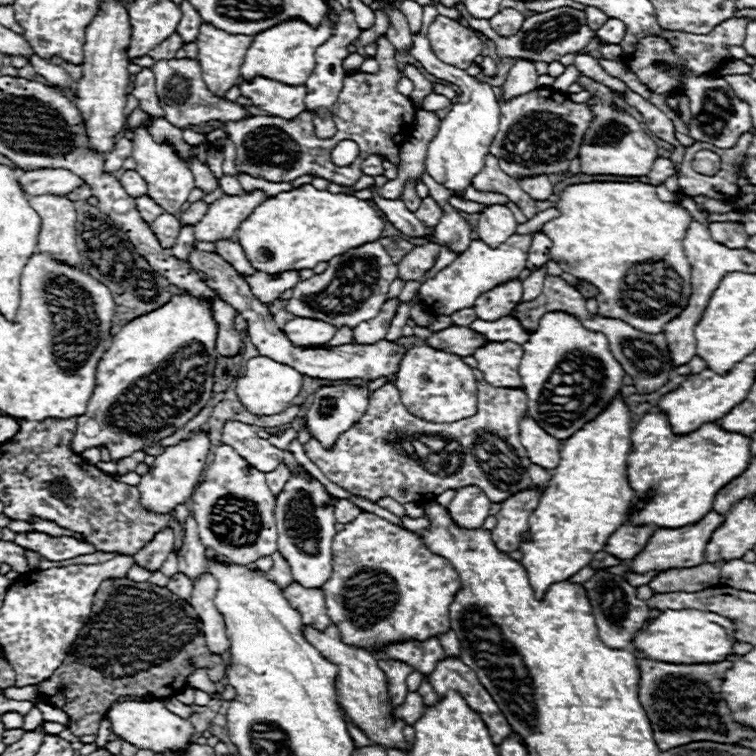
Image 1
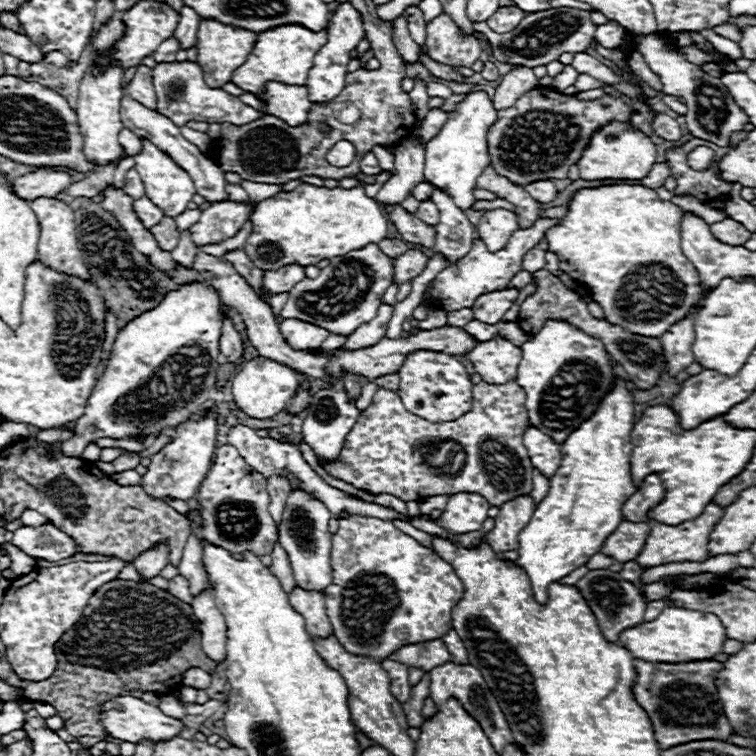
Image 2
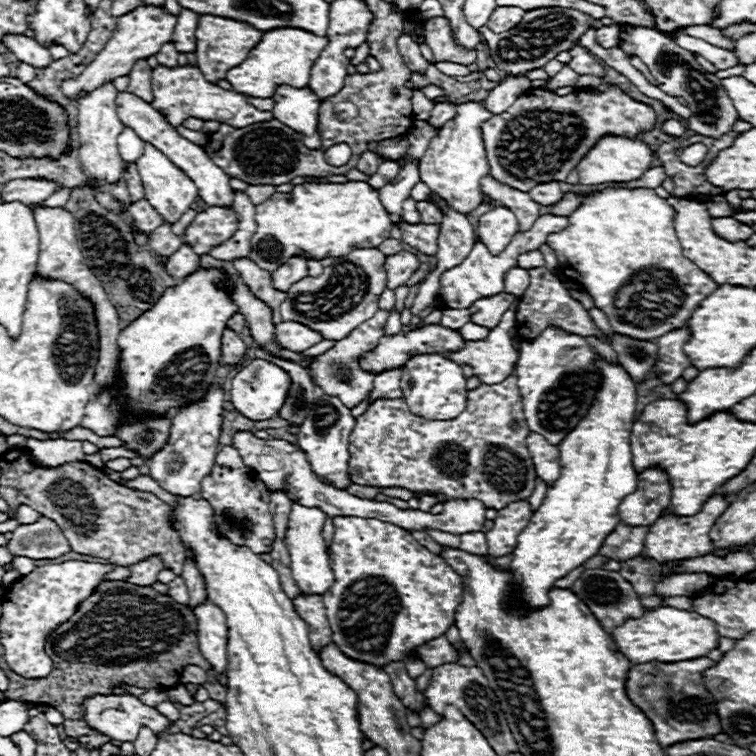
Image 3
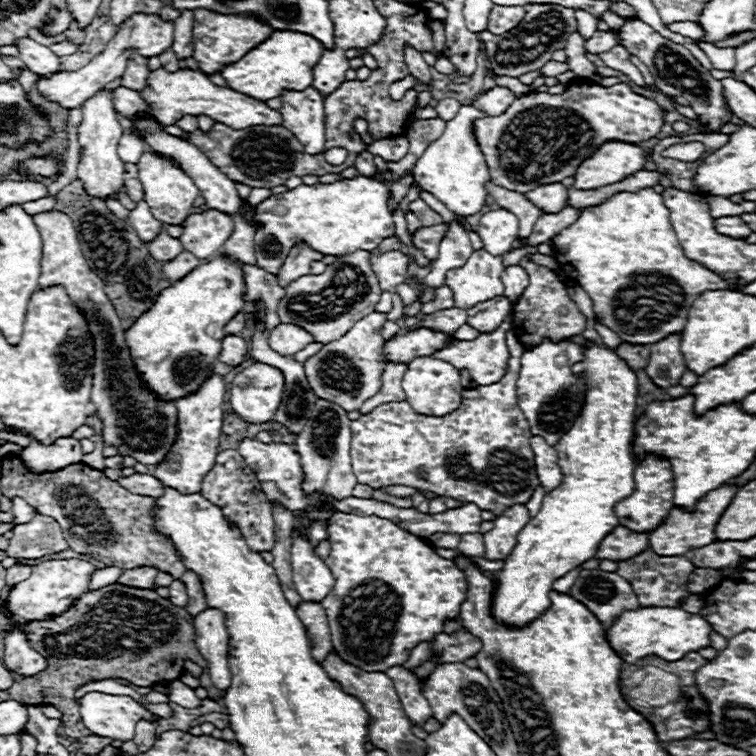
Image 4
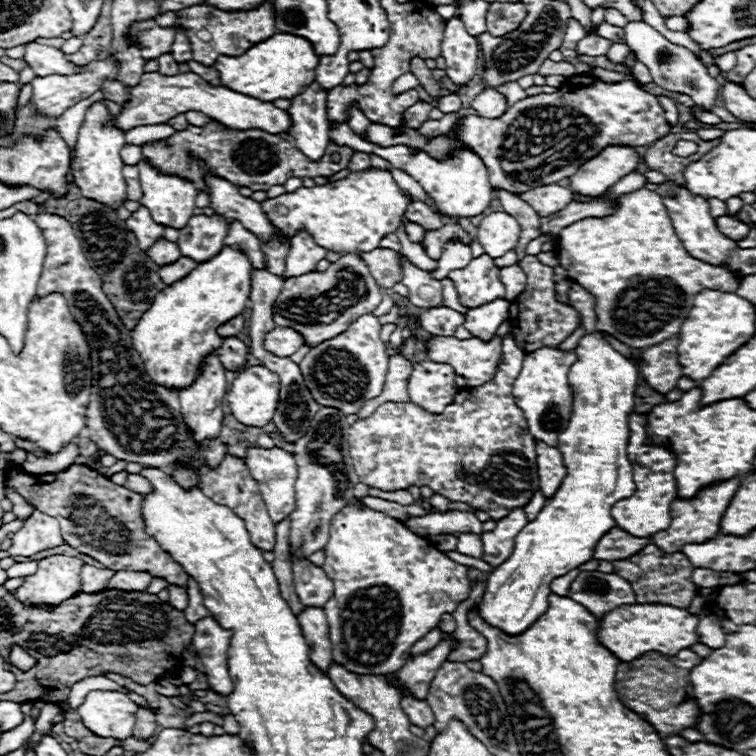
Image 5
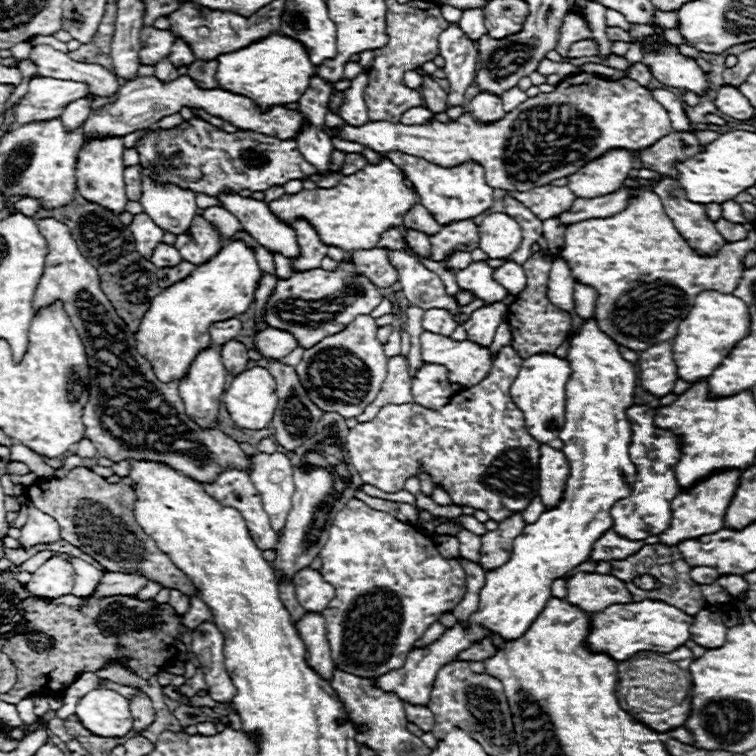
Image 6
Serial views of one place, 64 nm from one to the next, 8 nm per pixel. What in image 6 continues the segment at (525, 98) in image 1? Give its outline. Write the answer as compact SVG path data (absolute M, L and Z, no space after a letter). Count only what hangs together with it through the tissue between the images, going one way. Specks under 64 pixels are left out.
M582 72L564 78L550 94L528 98L522 106L492 124L478 124L466 112L452 124L430 120L426 124L406 126L378 120L366 122L364 126L324 126L324 132L328 136L358 142L378 154L404 152L446 168L472 160L484 168L488 186L522 192L550 184L556 178L566 178L608 150L624 148L636 152L652 146L658 138L670 134L672 126L664 106L638 82L630 78L604 80Z

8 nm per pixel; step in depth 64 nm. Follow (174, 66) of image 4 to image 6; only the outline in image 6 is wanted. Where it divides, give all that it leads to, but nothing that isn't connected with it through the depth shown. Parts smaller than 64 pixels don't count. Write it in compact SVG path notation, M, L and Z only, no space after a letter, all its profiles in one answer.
M162 60L162 62L158 62L154 76L156 76L160 82L166 82L166 84L168 84L168 82L172 82L172 80L178 78L178 70L176 70L168 60Z

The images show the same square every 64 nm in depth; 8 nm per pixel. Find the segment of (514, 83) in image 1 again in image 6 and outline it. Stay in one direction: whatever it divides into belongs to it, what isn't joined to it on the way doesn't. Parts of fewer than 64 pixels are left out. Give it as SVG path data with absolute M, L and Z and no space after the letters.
M478 94L470 104L468 104L468 112L474 116L476 122L496 122L498 118L502 118L506 112L502 110L502 100L494 94Z

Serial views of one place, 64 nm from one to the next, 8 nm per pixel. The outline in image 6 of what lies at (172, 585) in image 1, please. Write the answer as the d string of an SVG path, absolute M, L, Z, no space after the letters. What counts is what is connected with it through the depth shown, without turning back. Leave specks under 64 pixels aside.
M170 590L170 600L168 600L168 604L174 608L174 612L176 614L180 614L180 616L184 616L186 612L188 612L188 608L190 608L190 600L182 594L182 592L178 592L178 590Z

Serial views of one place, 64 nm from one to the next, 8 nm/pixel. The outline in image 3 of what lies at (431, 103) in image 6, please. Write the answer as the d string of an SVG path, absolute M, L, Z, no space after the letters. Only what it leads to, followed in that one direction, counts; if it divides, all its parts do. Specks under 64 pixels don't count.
M404 36L404 38L398 40L398 50L400 50L400 54L402 54L406 66L408 66L412 72L420 72L420 74L426 72L428 62L422 58L418 44L416 44L410 36Z

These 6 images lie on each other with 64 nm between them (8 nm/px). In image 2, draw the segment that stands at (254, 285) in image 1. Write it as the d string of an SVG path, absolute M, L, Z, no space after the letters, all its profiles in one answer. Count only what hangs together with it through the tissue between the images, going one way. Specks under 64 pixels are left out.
M290 264L274 272L264 272L264 286L270 294L280 294L280 292L290 292L294 284L298 284L302 278L306 278L304 266Z

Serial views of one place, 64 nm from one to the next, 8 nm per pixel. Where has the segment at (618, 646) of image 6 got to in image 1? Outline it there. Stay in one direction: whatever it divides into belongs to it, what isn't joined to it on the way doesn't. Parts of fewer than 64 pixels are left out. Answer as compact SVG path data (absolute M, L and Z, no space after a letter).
M666 610L632 638L632 646L646 658L670 664L720 662L730 654L734 642L734 624L728 618L700 610Z

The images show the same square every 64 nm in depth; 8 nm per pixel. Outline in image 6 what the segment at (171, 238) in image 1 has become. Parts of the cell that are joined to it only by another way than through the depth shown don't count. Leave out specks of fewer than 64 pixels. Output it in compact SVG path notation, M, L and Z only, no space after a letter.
M158 244L154 254L152 254L152 262L158 266L158 268L172 268L176 264L182 262L178 250L174 246L168 246L168 244Z

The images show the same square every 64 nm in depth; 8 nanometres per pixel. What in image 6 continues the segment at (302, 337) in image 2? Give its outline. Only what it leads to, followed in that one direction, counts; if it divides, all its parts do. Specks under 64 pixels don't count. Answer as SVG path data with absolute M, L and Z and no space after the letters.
M266 328L266 330L260 330L256 336L254 336L254 346L256 350L266 356L266 358L284 358L286 354L290 354L298 342L294 340L292 334L284 332L284 330L274 330L274 328Z

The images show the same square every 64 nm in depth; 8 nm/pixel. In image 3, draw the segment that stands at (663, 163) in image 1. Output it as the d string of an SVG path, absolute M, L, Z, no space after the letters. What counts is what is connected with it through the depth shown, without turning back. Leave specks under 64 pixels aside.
M656 166L656 168L650 168L646 170L644 176L640 176L638 180L632 180L632 182L626 182L626 184L620 184L622 188L656 188L664 182L666 178L666 172L662 166Z

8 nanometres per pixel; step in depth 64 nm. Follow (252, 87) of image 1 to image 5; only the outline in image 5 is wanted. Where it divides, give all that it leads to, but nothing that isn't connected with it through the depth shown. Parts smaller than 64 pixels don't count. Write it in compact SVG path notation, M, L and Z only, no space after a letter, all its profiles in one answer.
M312 82L306 92L292 98L292 130L290 134L296 138L298 150L310 160L318 162L328 148L328 112L326 112L326 96L318 82Z

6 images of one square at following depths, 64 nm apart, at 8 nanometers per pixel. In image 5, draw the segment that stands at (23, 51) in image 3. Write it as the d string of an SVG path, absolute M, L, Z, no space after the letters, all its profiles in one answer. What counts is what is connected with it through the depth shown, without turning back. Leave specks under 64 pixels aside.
M38 42L26 44L24 60L34 68L36 76L50 76L50 74L70 76L70 74L76 74L76 72L84 70L84 66L76 66L76 64L68 62L64 52L60 52L52 46L38 44Z

